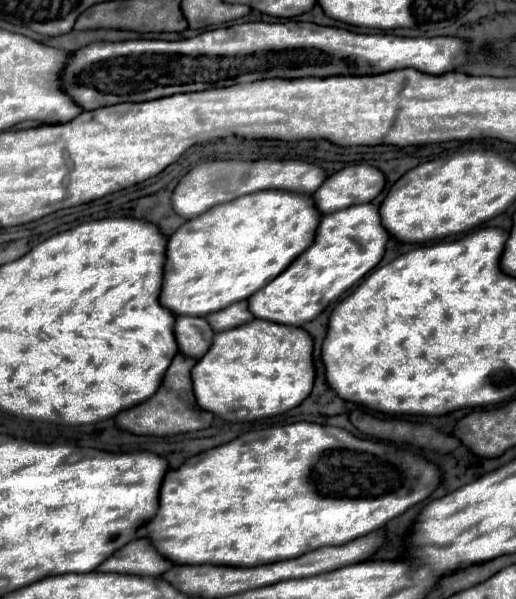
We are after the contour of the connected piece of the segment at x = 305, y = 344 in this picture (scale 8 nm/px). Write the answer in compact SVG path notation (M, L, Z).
M258 318L218 332L208 354L192 370L196 402L228 422L252 422L284 414L306 400L314 388L312 350L314 340L306 330Z

